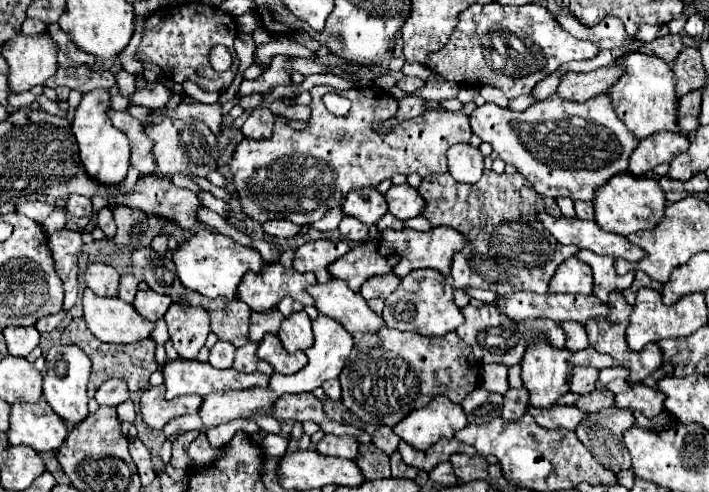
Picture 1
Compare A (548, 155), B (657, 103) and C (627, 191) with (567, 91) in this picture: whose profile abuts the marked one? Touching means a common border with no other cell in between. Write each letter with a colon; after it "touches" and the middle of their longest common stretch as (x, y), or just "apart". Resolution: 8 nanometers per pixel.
A: touches (578, 102)
B: touches (618, 77)
C: apart

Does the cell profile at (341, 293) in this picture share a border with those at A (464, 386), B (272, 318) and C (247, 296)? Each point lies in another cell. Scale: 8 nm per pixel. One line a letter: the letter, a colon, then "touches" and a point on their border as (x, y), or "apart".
A: touches (369, 332)
B: apart
C: touches (309, 293)

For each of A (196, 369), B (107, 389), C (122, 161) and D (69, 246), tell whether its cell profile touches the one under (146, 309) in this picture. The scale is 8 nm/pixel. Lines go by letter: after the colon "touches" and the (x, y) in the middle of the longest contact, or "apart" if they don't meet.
A: apart
B: apart
C: apart
D: apart

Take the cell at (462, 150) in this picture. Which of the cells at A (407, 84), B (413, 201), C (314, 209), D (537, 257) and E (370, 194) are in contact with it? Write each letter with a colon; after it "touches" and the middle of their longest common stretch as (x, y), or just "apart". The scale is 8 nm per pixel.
A: apart
B: apart
C: touches (447, 152)
D: touches (465, 182)
E: apart

